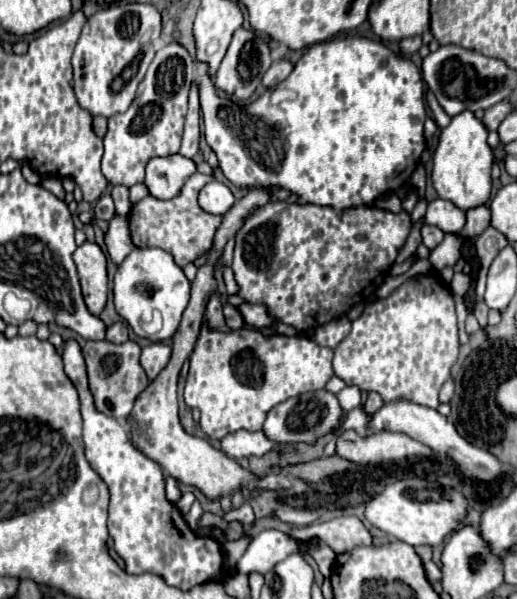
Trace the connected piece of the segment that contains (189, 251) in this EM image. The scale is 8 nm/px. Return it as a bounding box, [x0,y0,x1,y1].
[128,172,222,268]

